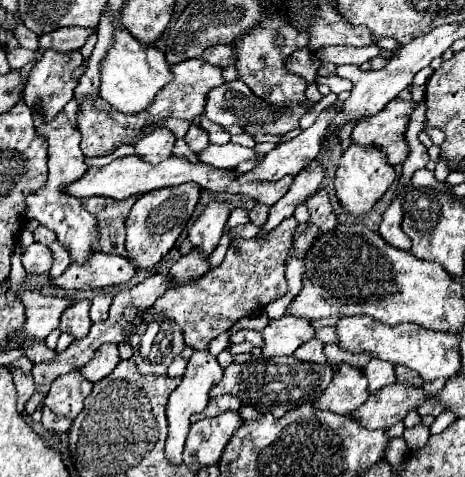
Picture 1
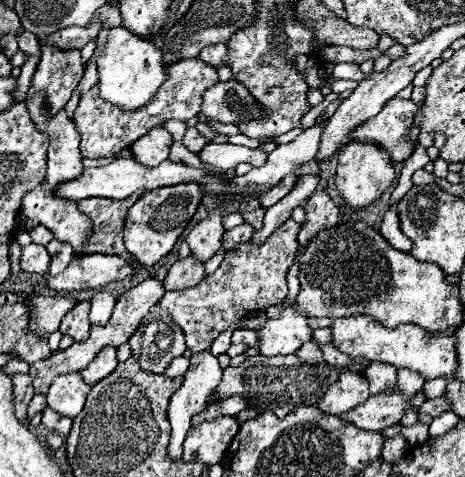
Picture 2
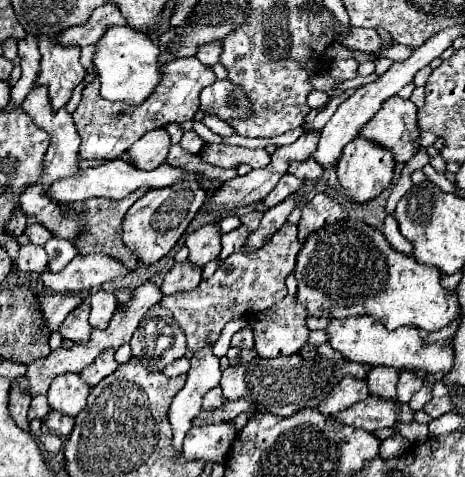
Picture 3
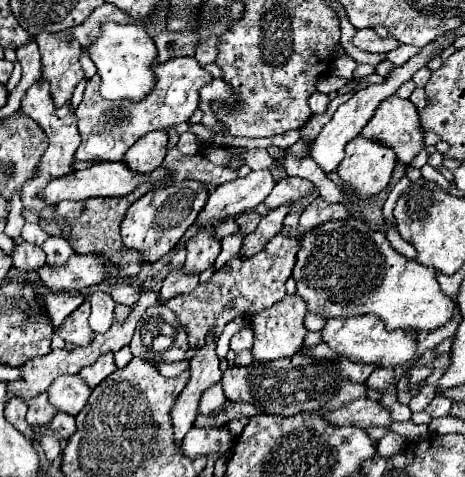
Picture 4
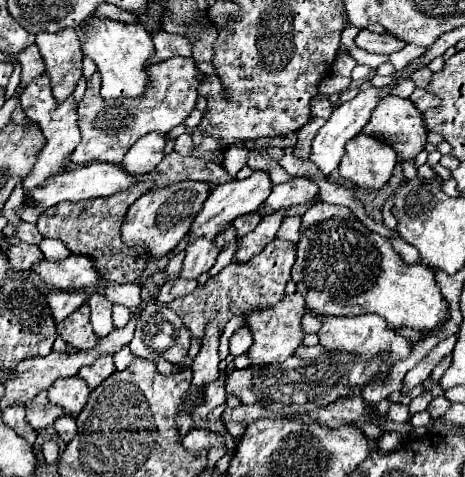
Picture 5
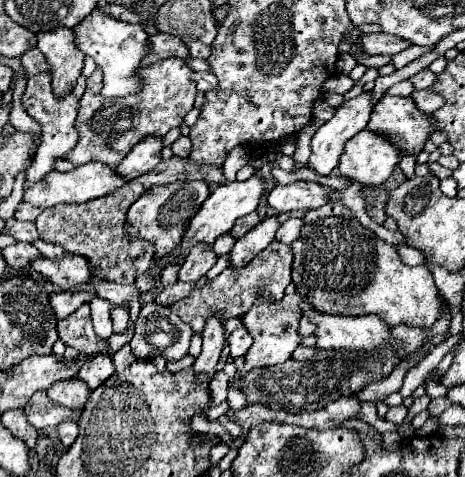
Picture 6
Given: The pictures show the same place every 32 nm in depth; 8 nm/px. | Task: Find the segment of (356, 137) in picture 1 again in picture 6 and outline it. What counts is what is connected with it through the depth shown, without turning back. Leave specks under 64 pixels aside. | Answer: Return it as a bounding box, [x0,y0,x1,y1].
[366,94,436,154]

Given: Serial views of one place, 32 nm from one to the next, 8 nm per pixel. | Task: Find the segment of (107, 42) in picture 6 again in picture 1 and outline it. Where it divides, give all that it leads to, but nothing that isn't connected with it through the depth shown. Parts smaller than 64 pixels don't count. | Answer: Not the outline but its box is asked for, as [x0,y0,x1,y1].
[100,30,172,114]

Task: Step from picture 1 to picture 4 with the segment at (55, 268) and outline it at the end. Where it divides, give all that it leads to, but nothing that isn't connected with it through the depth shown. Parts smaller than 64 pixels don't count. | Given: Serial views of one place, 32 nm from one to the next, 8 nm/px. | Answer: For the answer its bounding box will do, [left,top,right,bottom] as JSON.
[41,237,75,268]

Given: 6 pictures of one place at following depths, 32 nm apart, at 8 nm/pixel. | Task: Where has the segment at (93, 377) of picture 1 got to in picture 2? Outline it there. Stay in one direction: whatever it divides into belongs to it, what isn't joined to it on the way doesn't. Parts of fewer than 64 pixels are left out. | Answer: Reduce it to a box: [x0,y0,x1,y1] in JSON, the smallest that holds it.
[80,348,118,384]

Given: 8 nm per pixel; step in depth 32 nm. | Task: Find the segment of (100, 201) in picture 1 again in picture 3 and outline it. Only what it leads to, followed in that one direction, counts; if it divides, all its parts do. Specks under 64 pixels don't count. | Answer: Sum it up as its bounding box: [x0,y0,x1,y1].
[62,188,150,272]

